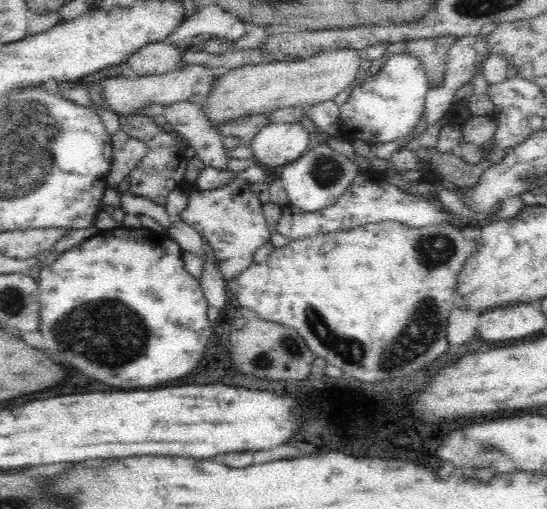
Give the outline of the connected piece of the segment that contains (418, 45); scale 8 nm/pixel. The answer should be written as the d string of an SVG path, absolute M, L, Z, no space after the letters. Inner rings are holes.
M446 35L440 38L391 43L385 49L382 57L372 60L372 67L369 69L370 77L374 77L384 68L386 60L390 56L406 54L420 61L428 78L428 85L430 88L435 88L443 82L446 63L448 63L448 50L457 39L458 37L456 36Z

